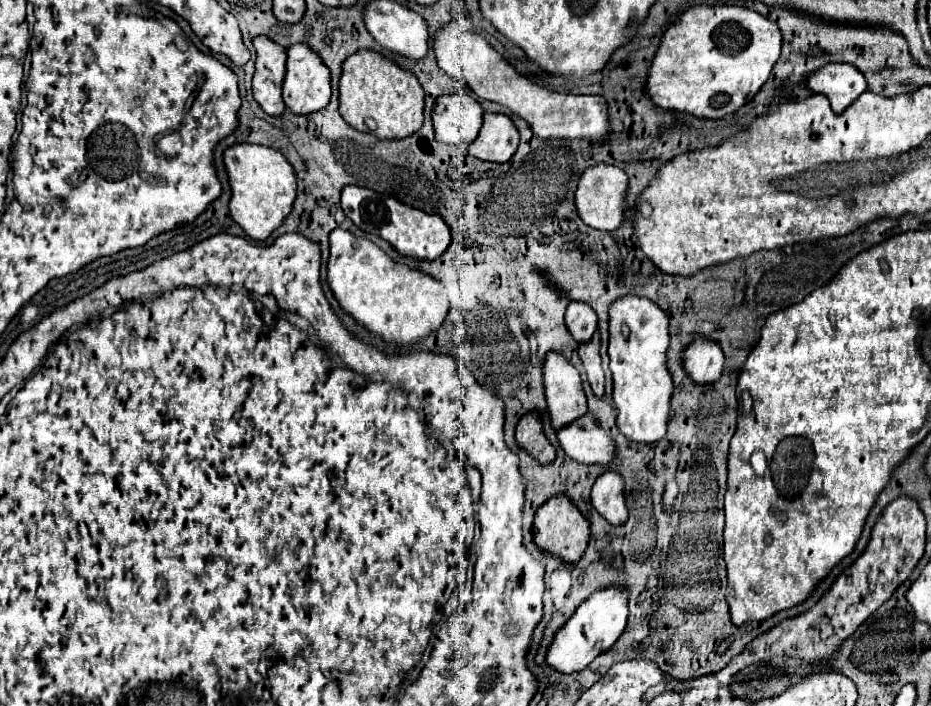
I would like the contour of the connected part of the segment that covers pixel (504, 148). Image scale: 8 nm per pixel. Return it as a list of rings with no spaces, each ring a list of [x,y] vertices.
[[[485,114],[479,136],[469,146],[469,154],[487,162],[509,162],[519,148],[519,132],[509,116]]]

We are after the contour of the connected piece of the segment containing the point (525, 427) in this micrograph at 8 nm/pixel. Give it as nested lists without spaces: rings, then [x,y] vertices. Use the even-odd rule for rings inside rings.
[[[537,412],[525,414],[515,428],[515,440],[517,444],[529,452],[539,464],[549,464],[555,458],[555,448],[547,442],[543,430],[541,430],[541,420]]]

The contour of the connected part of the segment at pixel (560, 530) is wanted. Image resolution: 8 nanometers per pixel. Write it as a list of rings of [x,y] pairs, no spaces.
[[[555,496],[551,500],[547,500],[533,518],[533,542],[539,550],[561,558],[563,562],[577,562],[587,546],[589,540],[589,522],[585,520],[585,516],[569,502],[569,498],[565,496]]]

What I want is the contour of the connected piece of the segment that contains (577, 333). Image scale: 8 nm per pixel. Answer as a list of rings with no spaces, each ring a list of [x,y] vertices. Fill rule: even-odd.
[[[573,300],[565,312],[565,324],[577,342],[587,342],[597,328],[597,314],[589,304]]]

